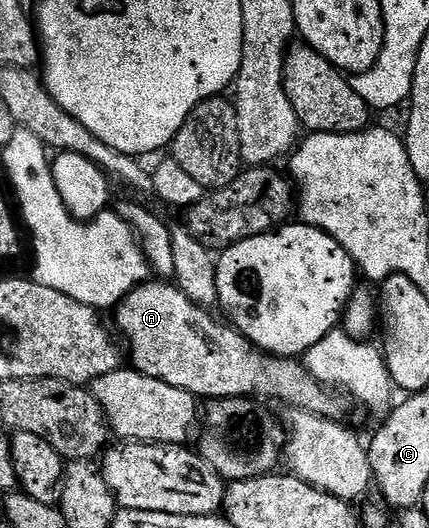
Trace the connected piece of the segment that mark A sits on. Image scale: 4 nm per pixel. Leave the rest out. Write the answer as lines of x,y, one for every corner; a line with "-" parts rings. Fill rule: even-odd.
150,280
143,286
136,286
136,288
125,297
125,301
120,303
116,307
115,313
117,313
117,330
116,333
123,339
125,337
124,345
127,347
127,358
131,361
132,369
143,372
147,376
155,376
155,380
163,380
163,384
171,384
171,388
183,388
187,392
197,395
201,400
212,400
215,398
244,398
246,396
258,396
257,394
263,394
267,398
278,398
281,402
286,402
286,407
293,407
295,409
306,410
309,413
319,414
324,418
336,419
337,414
337,402
332,398
330,391
321,383
315,380
315,376
311,376
311,372
305,365
303,365
297,358
279,358
264,350
258,350
256,346
252,346
247,339
243,337
241,333
233,329
232,325
226,324
224,321
216,322
212,318
210,311
203,306
197,306
185,295
176,284
170,284
165,280

